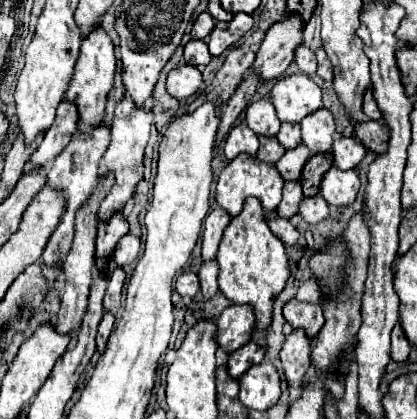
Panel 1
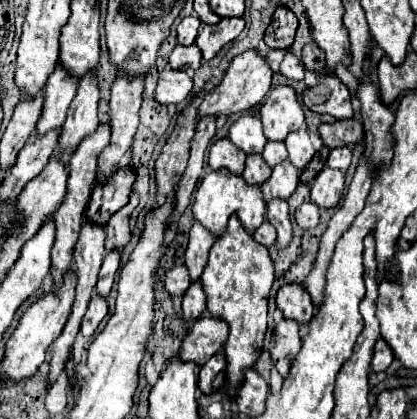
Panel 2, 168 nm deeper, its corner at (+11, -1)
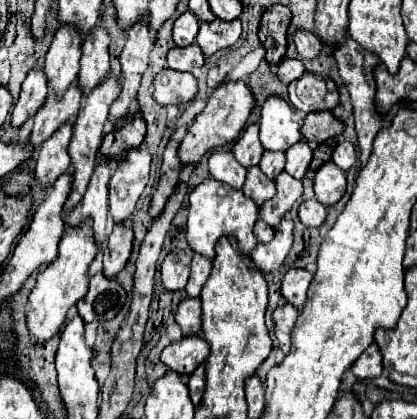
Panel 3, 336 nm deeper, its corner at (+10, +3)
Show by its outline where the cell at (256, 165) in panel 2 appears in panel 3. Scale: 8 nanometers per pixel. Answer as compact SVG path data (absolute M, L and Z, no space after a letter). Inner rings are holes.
M252 165L252 167L248 169L246 183L244 183L242 191L244 191L246 197L252 197L258 205L262 205L266 199L274 197L276 187L274 187L274 181L270 181L270 179L260 171L258 165Z

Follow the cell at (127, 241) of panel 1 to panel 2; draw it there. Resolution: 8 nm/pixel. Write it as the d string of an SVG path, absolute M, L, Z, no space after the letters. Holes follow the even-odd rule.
M131 193L129 197L129 203L125 207L121 207L117 213L111 215L111 219L107 221L105 225L105 233L107 233L107 239L105 239L105 249L117 249L117 251L123 251L123 247L127 245L131 233L129 233L129 217L133 213L133 209L139 205L139 195L137 193Z

